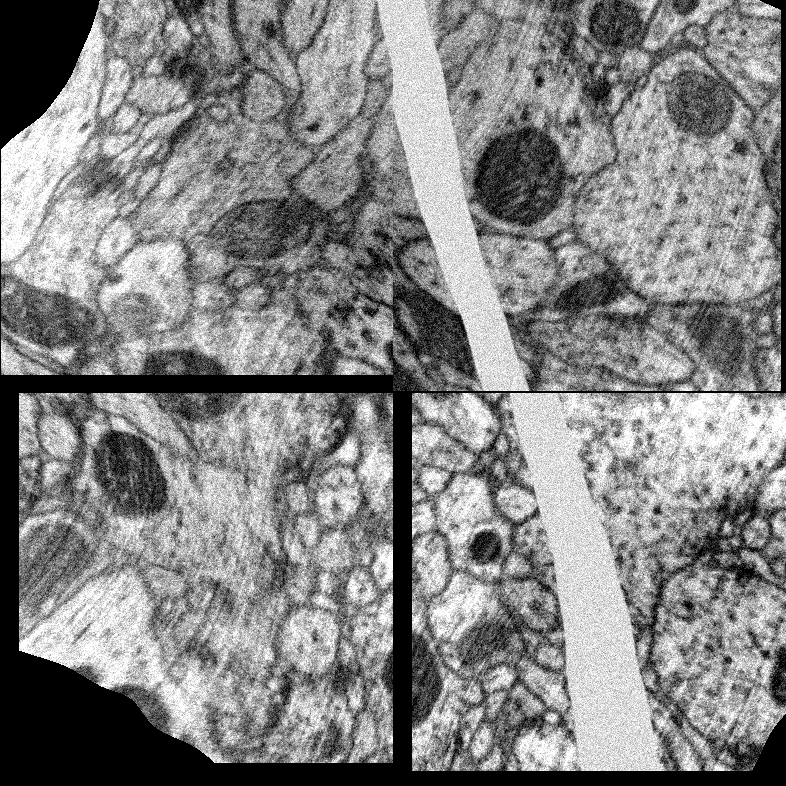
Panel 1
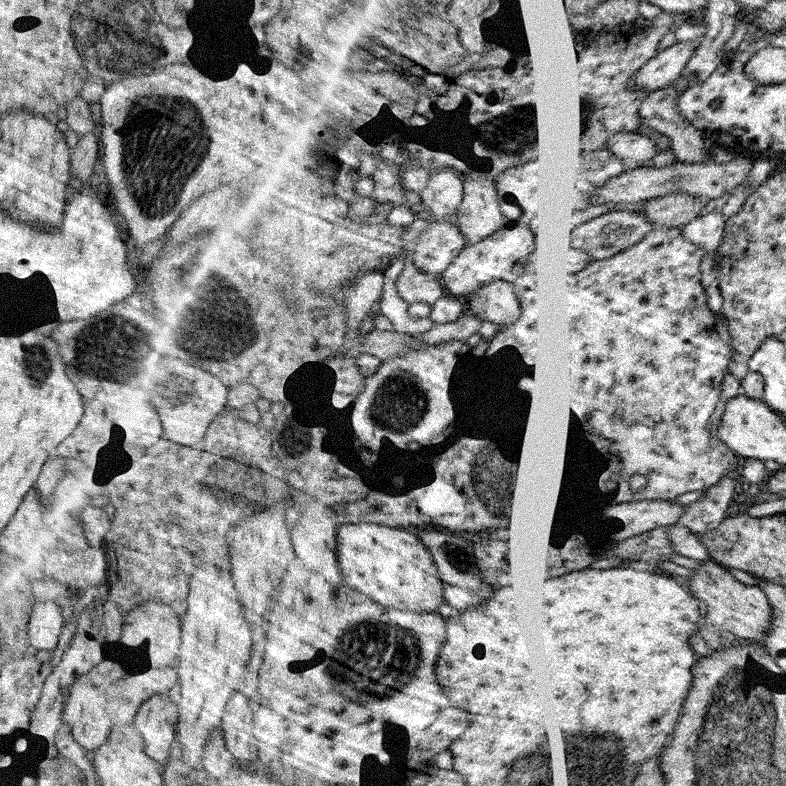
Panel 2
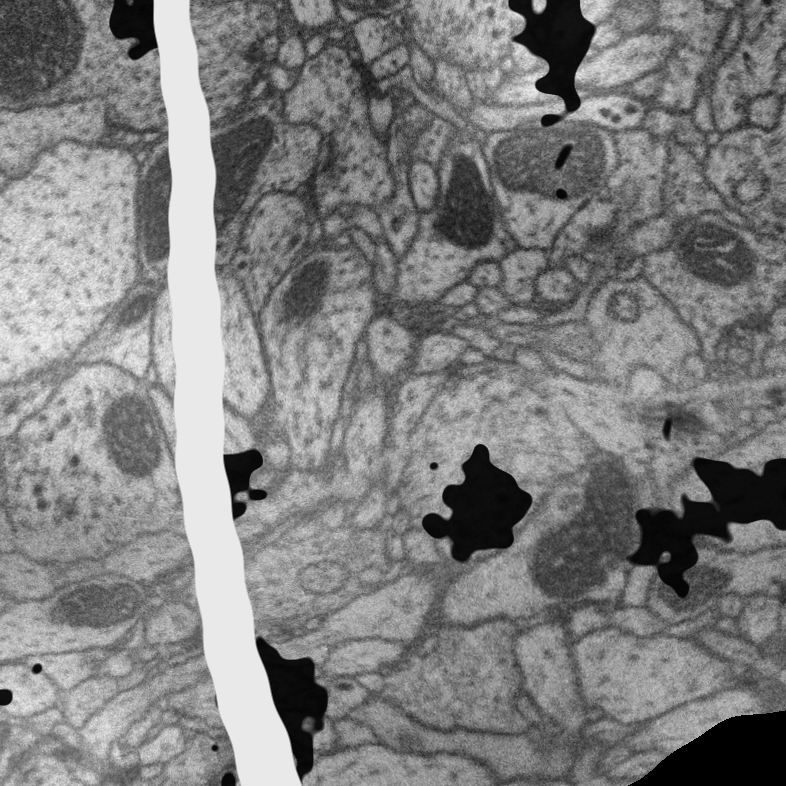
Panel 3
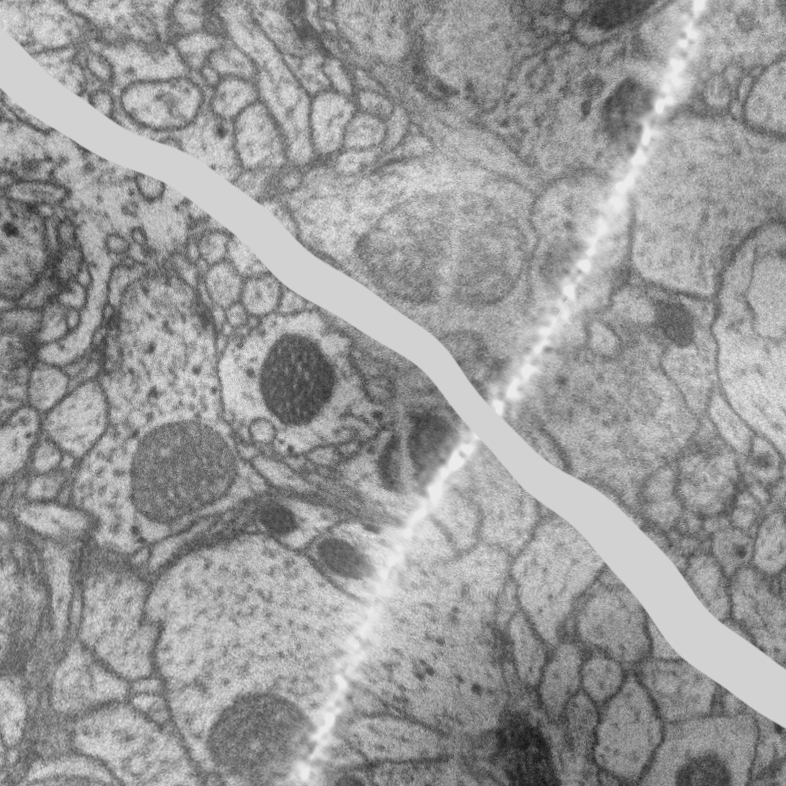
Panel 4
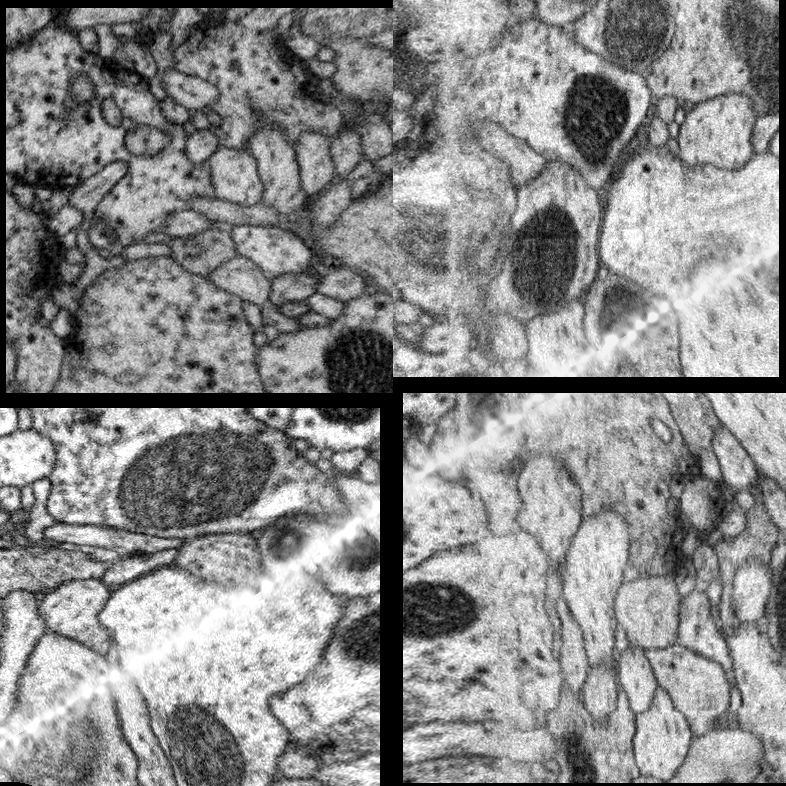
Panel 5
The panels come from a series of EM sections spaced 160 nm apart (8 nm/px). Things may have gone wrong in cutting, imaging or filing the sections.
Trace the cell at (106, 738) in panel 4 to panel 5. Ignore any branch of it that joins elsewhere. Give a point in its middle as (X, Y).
(155, 773)

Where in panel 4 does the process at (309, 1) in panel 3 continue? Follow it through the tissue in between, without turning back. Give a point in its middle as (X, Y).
(80, 419)

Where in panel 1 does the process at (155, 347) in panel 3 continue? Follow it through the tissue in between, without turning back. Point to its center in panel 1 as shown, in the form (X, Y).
(509, 277)

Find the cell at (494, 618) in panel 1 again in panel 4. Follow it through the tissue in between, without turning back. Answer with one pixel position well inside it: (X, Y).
(256, 139)

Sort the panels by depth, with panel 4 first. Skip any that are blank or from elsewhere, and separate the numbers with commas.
4, 5, 2, 1, 3

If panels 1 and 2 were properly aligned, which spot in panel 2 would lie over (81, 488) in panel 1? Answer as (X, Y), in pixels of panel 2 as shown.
(117, 117)

